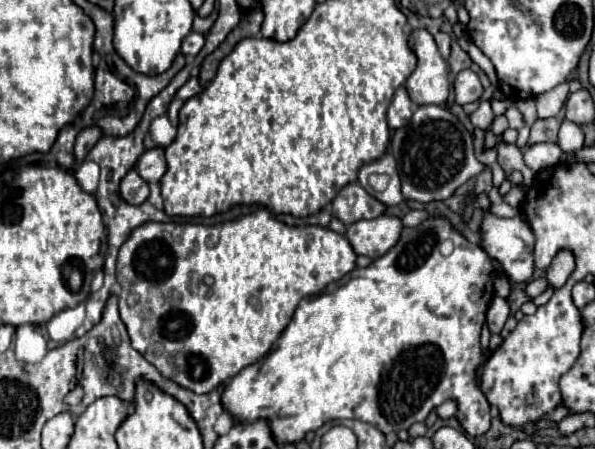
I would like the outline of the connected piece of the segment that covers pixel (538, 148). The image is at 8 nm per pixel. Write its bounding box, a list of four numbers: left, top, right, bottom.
[524,143,562,173]

